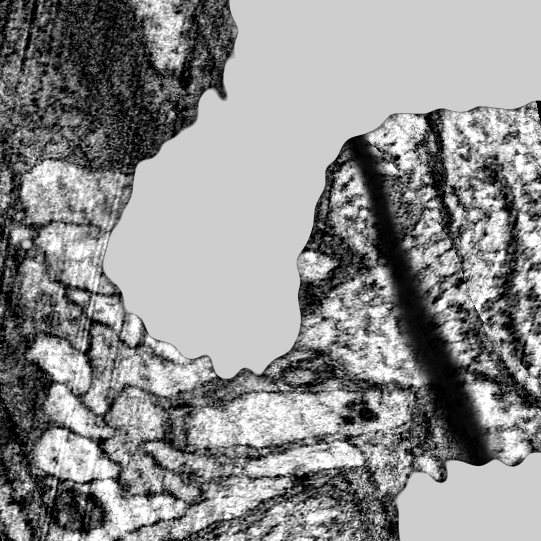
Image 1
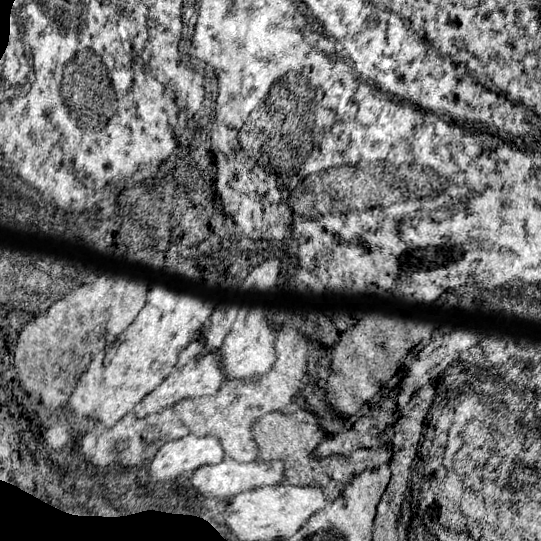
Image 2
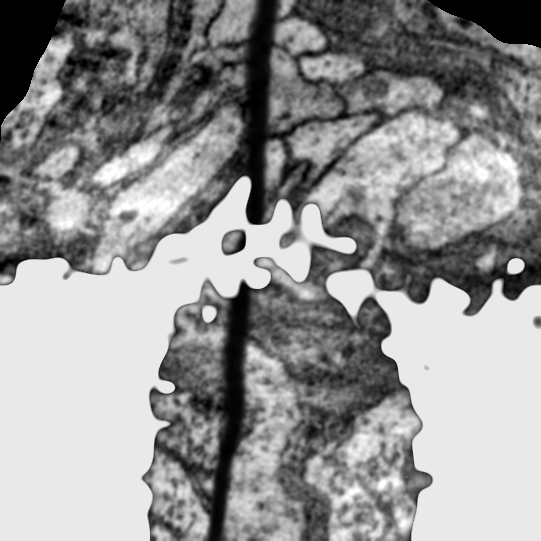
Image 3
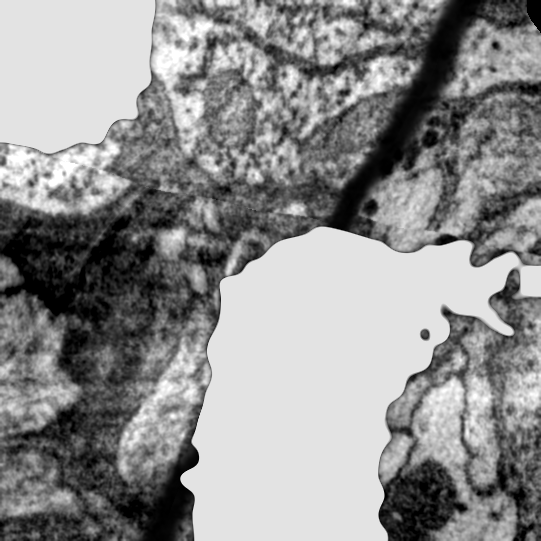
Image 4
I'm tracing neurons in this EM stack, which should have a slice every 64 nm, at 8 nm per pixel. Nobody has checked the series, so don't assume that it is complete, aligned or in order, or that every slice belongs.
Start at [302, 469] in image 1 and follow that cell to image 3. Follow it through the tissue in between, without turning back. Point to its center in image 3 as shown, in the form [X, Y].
[138, 154]

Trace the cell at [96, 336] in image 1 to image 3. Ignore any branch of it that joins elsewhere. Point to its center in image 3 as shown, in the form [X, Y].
[289, 97]

